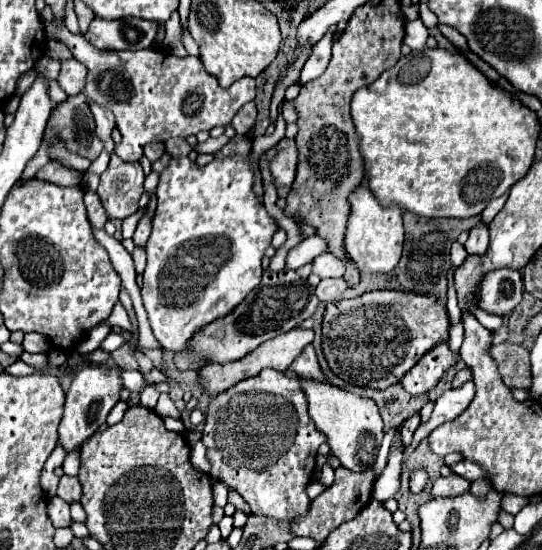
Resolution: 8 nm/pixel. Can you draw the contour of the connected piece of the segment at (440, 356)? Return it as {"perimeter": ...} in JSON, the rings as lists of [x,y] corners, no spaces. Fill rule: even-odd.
{"perimeter":[[[441,343],[435,349],[431,349],[409,373],[405,373],[401,385],[411,395],[423,395],[431,391],[459,359],[459,351],[451,351],[447,343]]]}

